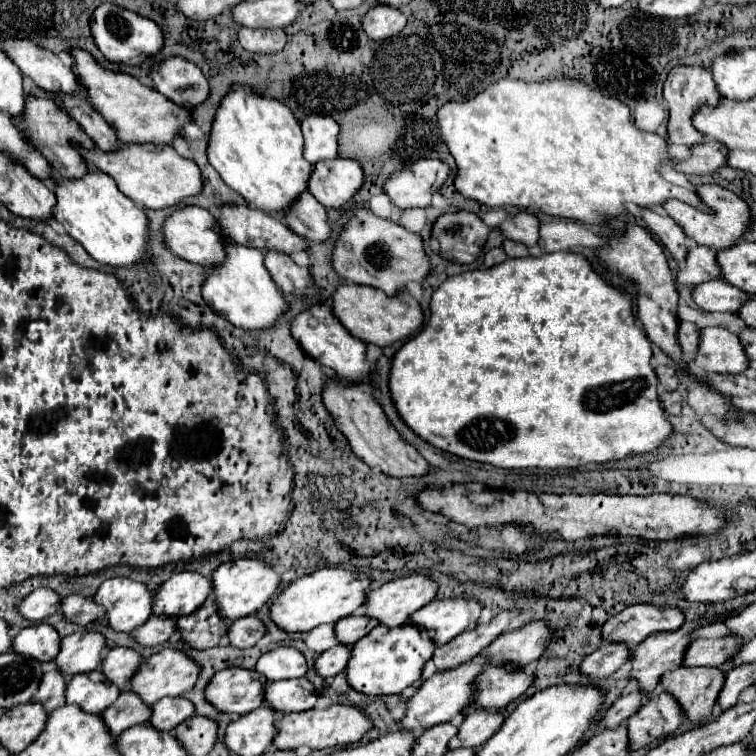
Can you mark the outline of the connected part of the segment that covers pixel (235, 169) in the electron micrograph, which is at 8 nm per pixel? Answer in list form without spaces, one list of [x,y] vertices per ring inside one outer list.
[[[234,85],[228,91],[228,95],[222,99],[216,111],[216,121],[212,125],[208,143],[208,161],[220,173],[224,183],[236,193],[240,193],[246,199],[246,203],[256,205],[258,209],[268,211],[272,215],[284,217],[284,213],[298,201],[298,197],[304,191],[308,191],[308,181],[314,171],[314,165],[310,165],[302,153],[304,137],[300,131],[300,123],[290,113],[290,109],[286,109],[284,103],[258,97],[250,93],[250,89],[240,85]]]

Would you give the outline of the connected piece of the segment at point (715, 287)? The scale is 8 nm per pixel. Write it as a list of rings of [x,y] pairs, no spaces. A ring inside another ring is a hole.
[[[714,279],[702,283],[694,289],[694,301],[702,311],[710,313],[738,313],[738,309],[750,299],[750,295],[742,293],[738,287]]]

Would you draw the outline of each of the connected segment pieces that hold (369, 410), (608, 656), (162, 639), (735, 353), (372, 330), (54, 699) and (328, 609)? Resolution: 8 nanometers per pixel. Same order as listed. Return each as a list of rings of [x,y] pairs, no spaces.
[[[328,381],[324,389],[324,405],[332,413],[336,427],[348,437],[352,451],[370,467],[392,477],[420,477],[430,471],[428,461],[406,443],[390,425],[382,407],[370,397],[370,385],[348,385],[346,381]]]
[[[602,645],[582,659],[578,671],[584,677],[604,679],[610,677],[620,665],[624,665],[626,657],[630,657],[630,649],[624,645]]]
[[[154,615],[144,625],[130,631],[132,639],[140,643],[142,647],[162,645],[170,639],[172,633],[174,633],[174,619],[172,617],[154,617]]]
[[[706,327],[702,329],[702,343],[694,365],[700,373],[738,375],[748,369],[748,357],[738,335],[722,327]]]
[[[340,285],[332,295],[332,299],[334,299],[334,315],[342,321],[342,325],[356,339],[378,347],[388,347],[396,341],[412,337],[424,325],[422,307],[408,291],[400,291],[396,297],[386,297],[386,293],[372,287]]]
[[[48,671],[42,675],[40,687],[32,701],[40,703],[46,709],[46,713],[52,713],[54,709],[66,703],[64,691],[66,691],[66,677],[62,677],[62,673],[58,671]]]
[[[324,567],[290,583],[270,605],[270,619],[286,633],[306,633],[322,623],[336,623],[366,601],[370,579],[364,573],[350,573],[340,567]]]

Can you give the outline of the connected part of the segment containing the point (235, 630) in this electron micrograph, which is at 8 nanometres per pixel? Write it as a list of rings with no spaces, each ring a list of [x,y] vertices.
[[[248,615],[248,617],[242,617],[242,621],[234,621],[228,627],[226,635],[232,647],[246,649],[246,647],[254,647],[264,633],[266,633],[264,623],[256,615]]]

